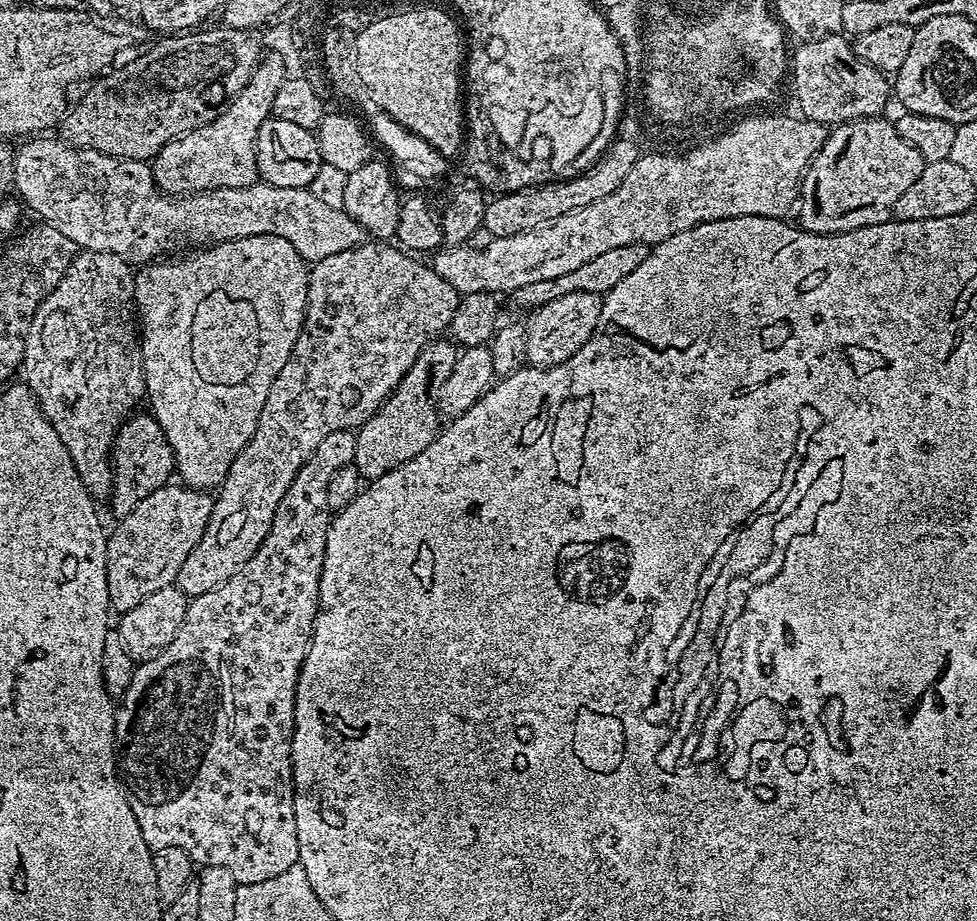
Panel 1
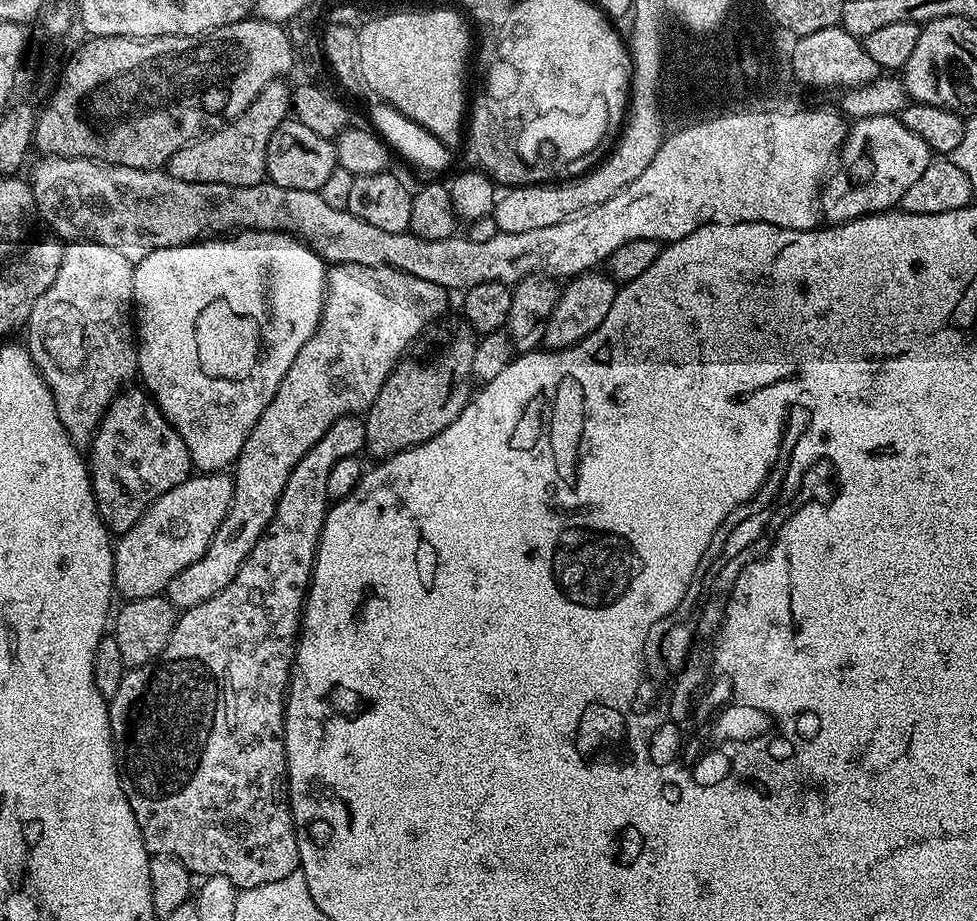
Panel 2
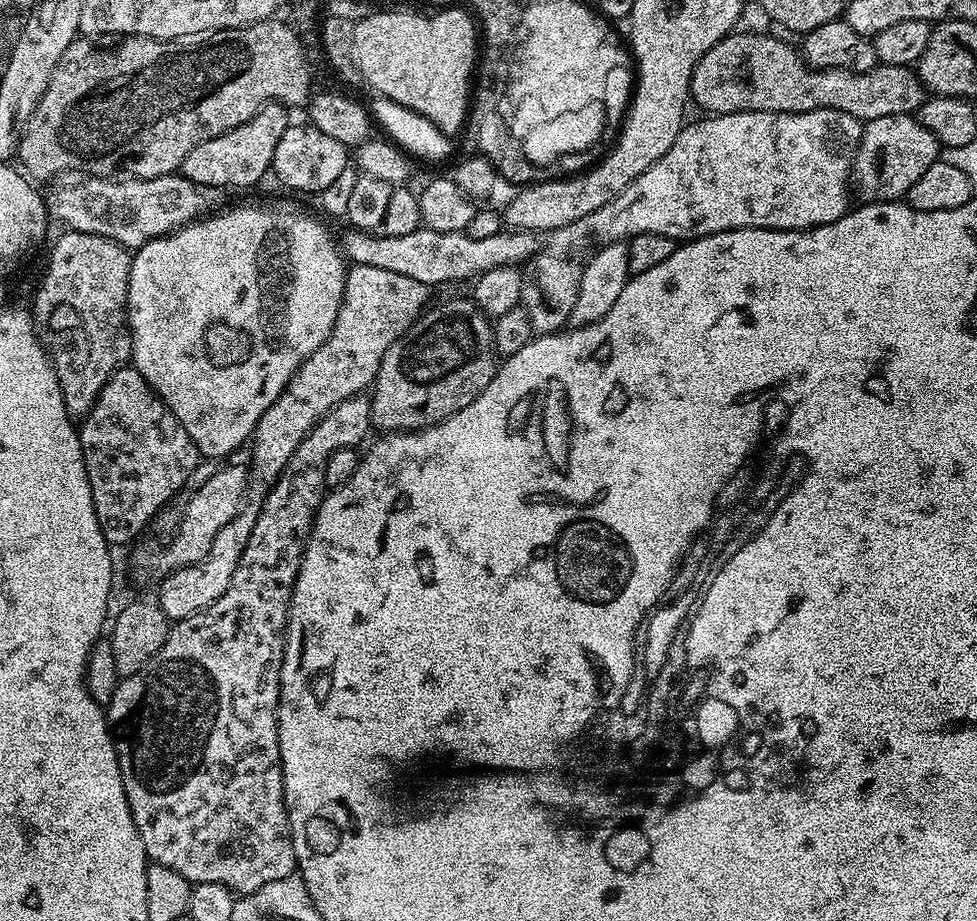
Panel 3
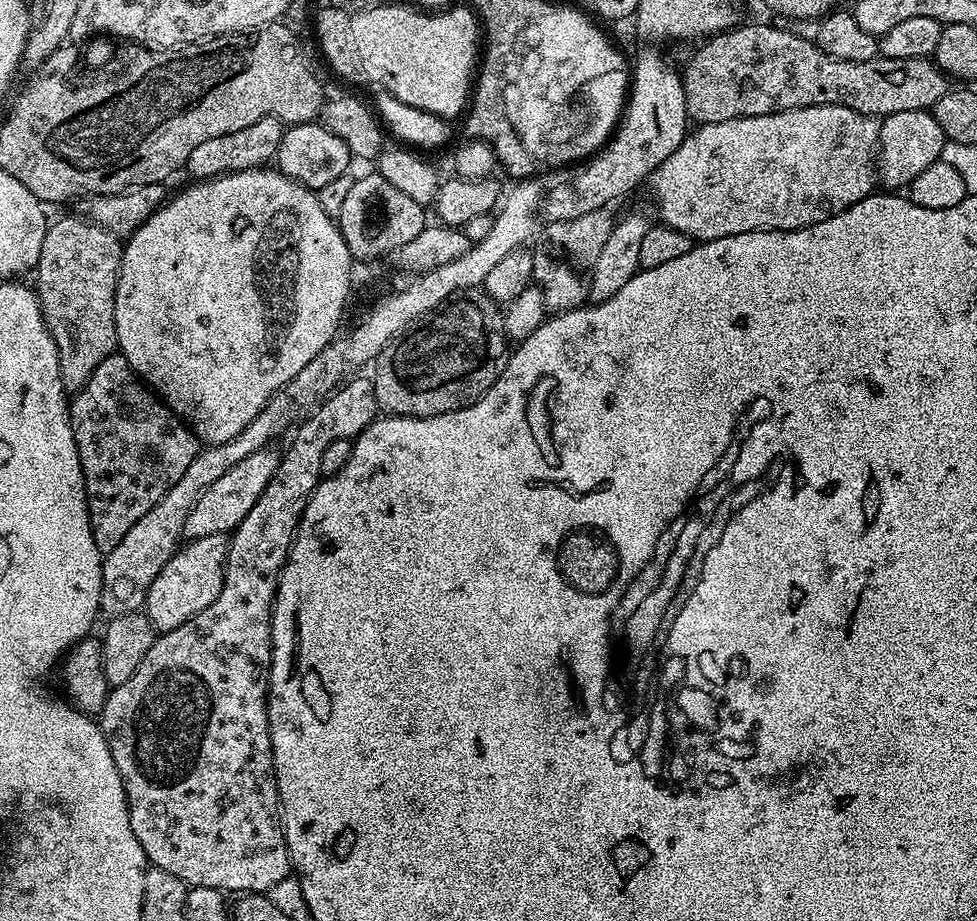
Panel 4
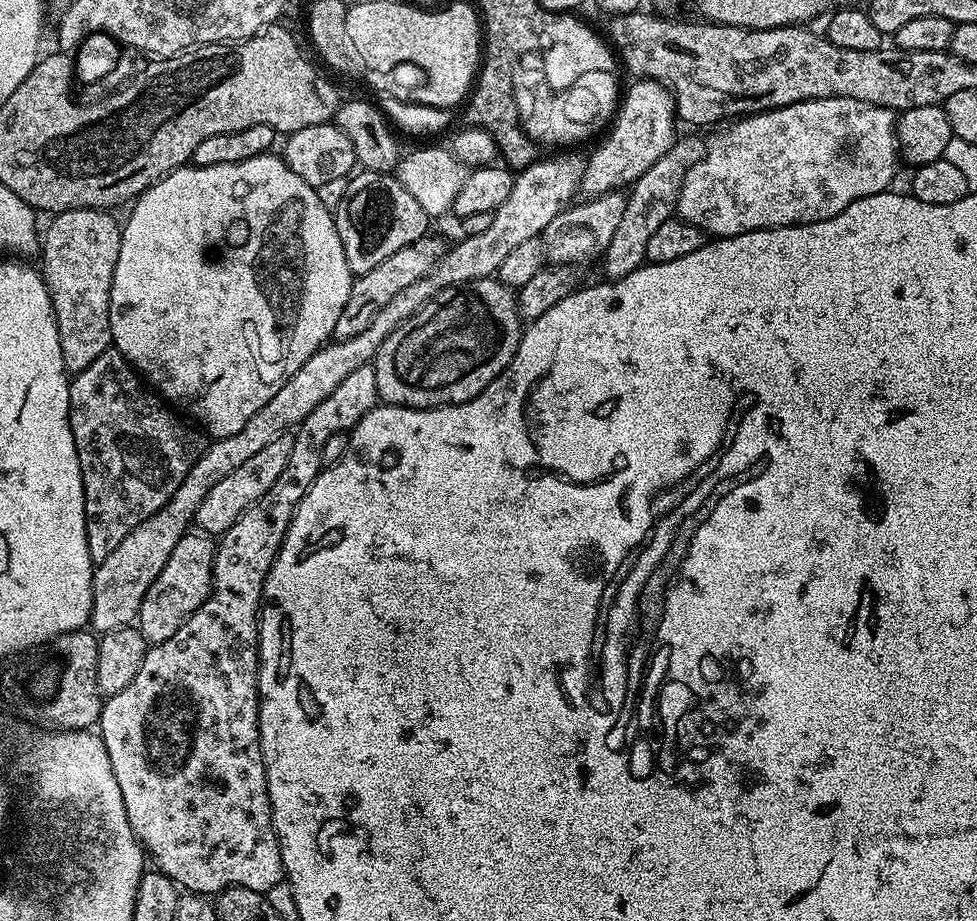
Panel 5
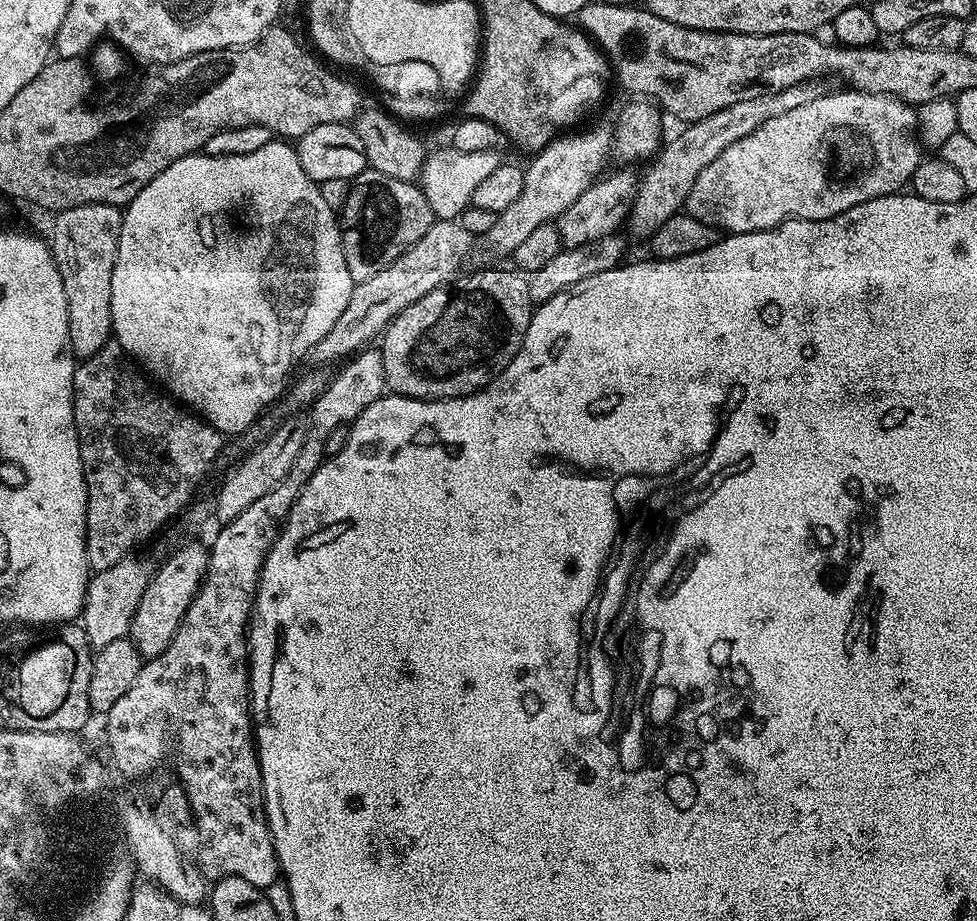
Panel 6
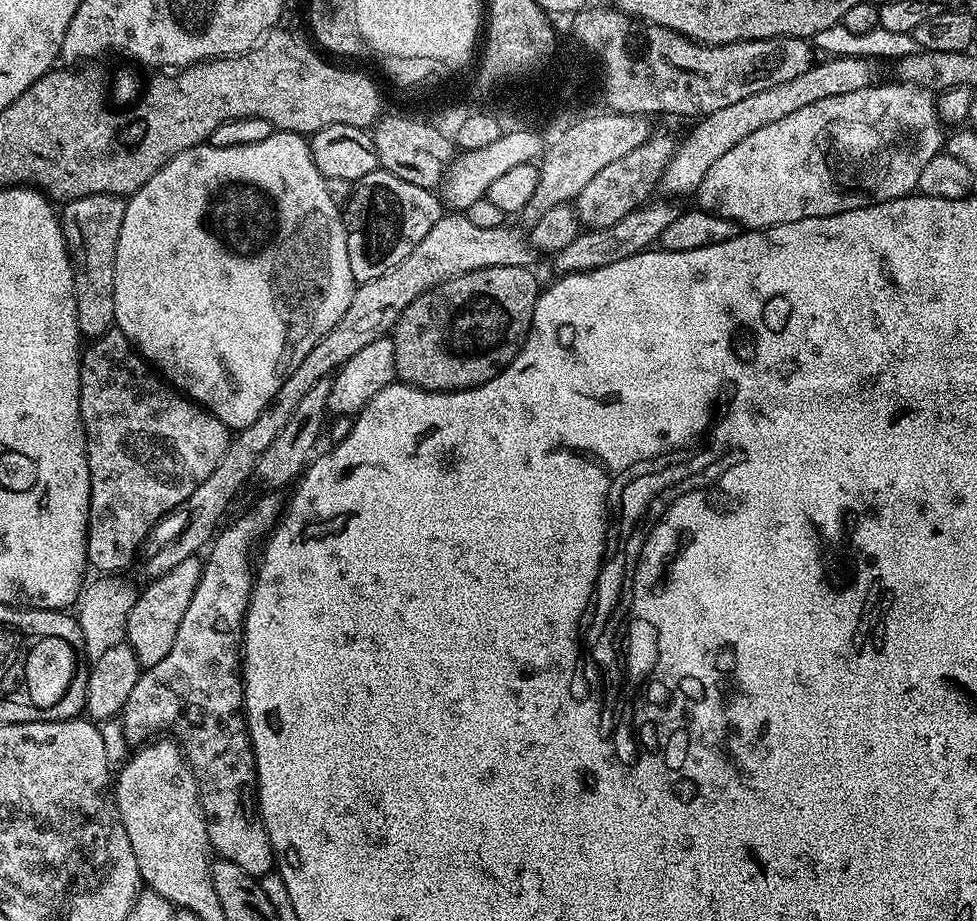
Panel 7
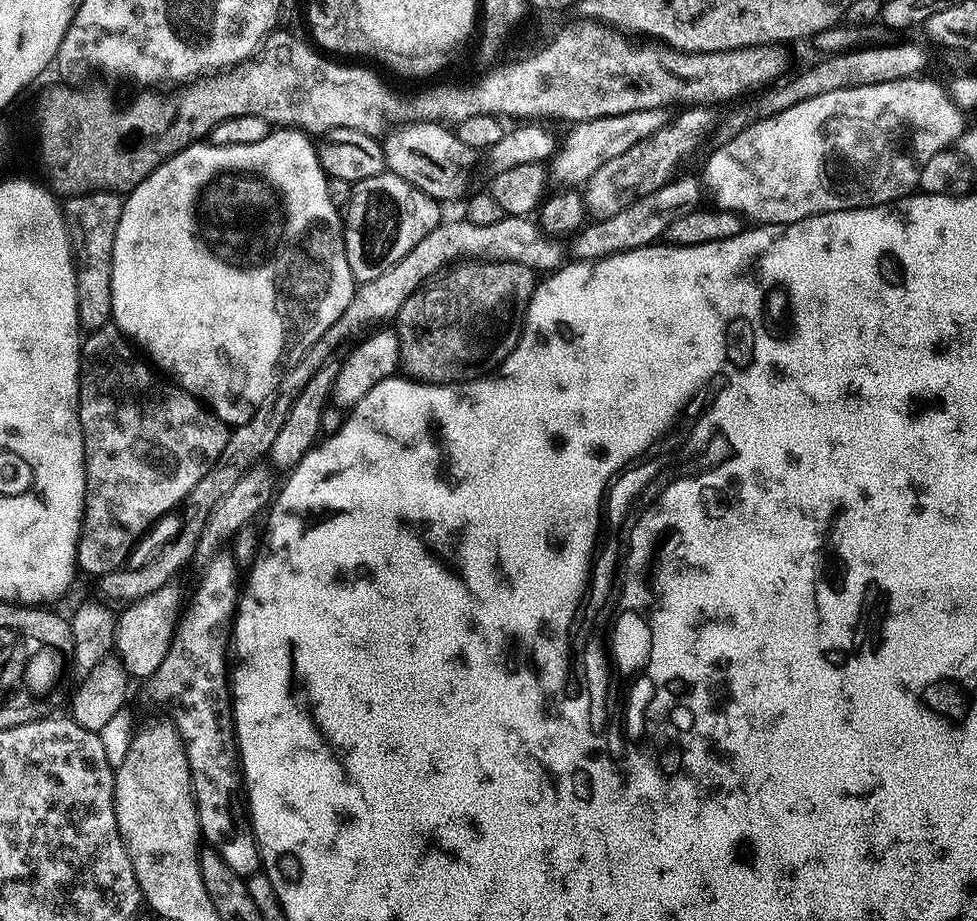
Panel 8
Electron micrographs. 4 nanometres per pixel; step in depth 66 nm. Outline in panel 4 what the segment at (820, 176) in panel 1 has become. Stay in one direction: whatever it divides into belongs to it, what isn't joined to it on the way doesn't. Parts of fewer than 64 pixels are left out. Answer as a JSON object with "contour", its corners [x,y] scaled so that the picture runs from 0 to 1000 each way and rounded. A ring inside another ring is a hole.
{"contour":[[[923,119],[923,124],[911,124],[900,131],[901,154],[897,163],[897,190],[909,206],[925,206],[948,185],[948,180],[962,173],[968,155],[964,137],[955,128],[953,121]]]}

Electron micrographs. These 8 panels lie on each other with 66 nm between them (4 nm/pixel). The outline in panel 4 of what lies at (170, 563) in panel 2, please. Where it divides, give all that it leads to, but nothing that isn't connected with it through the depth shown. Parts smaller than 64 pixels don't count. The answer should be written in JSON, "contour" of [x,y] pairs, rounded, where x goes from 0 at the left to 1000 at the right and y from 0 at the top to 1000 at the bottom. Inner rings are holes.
{"contour":[[[271,489],[256,493],[256,497],[248,497],[244,506],[237,507],[235,515],[227,515],[219,528],[215,528],[203,541],[201,548],[194,554],[194,562],[190,562],[188,572],[189,583],[202,586],[208,582],[218,582],[219,580],[236,579],[256,558],[256,549],[264,545],[268,532],[280,519],[280,515],[287,505],[288,492],[286,490]]]}

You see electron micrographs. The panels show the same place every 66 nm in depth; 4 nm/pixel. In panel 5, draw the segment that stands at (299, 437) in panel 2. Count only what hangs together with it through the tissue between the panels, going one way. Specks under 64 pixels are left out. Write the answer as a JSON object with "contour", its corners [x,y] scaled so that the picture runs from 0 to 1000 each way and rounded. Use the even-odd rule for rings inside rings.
{"contour":[[[190,580],[182,593],[178,593],[174,610],[166,615],[166,623],[158,628],[154,641],[149,641],[149,649],[145,649],[138,676],[153,701],[170,697],[170,693],[176,692],[181,684],[186,684],[199,662],[203,662],[203,658],[207,658],[207,654],[211,654],[217,644],[217,610],[221,607],[221,591],[216,581],[197,581]]]}

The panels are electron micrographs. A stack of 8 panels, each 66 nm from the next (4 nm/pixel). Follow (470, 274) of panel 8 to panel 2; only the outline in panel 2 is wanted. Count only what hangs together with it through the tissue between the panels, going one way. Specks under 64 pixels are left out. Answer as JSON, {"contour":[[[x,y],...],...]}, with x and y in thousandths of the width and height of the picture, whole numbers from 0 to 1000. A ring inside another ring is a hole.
{"contour":[[[451,346],[430,364],[430,368],[410,387],[403,403],[395,410],[391,423],[387,423],[387,432],[383,432],[383,436],[377,442],[373,456],[375,491],[376,494],[385,495],[381,497],[396,497],[404,491],[440,480],[440,476],[444,476],[444,471],[452,471],[452,467],[456,467],[456,463],[461,463],[461,458],[465,458],[479,439],[481,425],[479,426],[478,413],[483,408],[482,394],[485,392],[489,365],[478,347],[459,346]]]}

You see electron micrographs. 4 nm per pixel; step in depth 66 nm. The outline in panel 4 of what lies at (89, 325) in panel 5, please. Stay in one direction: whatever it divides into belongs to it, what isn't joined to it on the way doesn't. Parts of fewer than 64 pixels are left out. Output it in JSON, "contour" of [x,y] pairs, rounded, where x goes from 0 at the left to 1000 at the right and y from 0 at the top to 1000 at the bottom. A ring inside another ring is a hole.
{"contour":[[[66,235],[62,239],[54,238],[49,244],[49,253],[43,263],[43,276],[39,280],[35,292],[35,301],[37,300],[36,316],[41,324],[41,336],[45,342],[45,352],[49,356],[50,363],[55,367],[57,379],[59,380],[59,389],[61,390],[61,409],[66,413],[66,420],[70,423],[80,423],[92,410],[92,406],[96,406],[96,402],[100,402],[100,397],[110,387],[116,385],[120,381],[119,372],[119,351],[117,350],[117,324],[119,322],[119,307],[123,301],[123,275],[125,273],[124,257],[119,256],[116,252],[110,252],[104,245],[95,243],[89,237],[78,235]]]}

